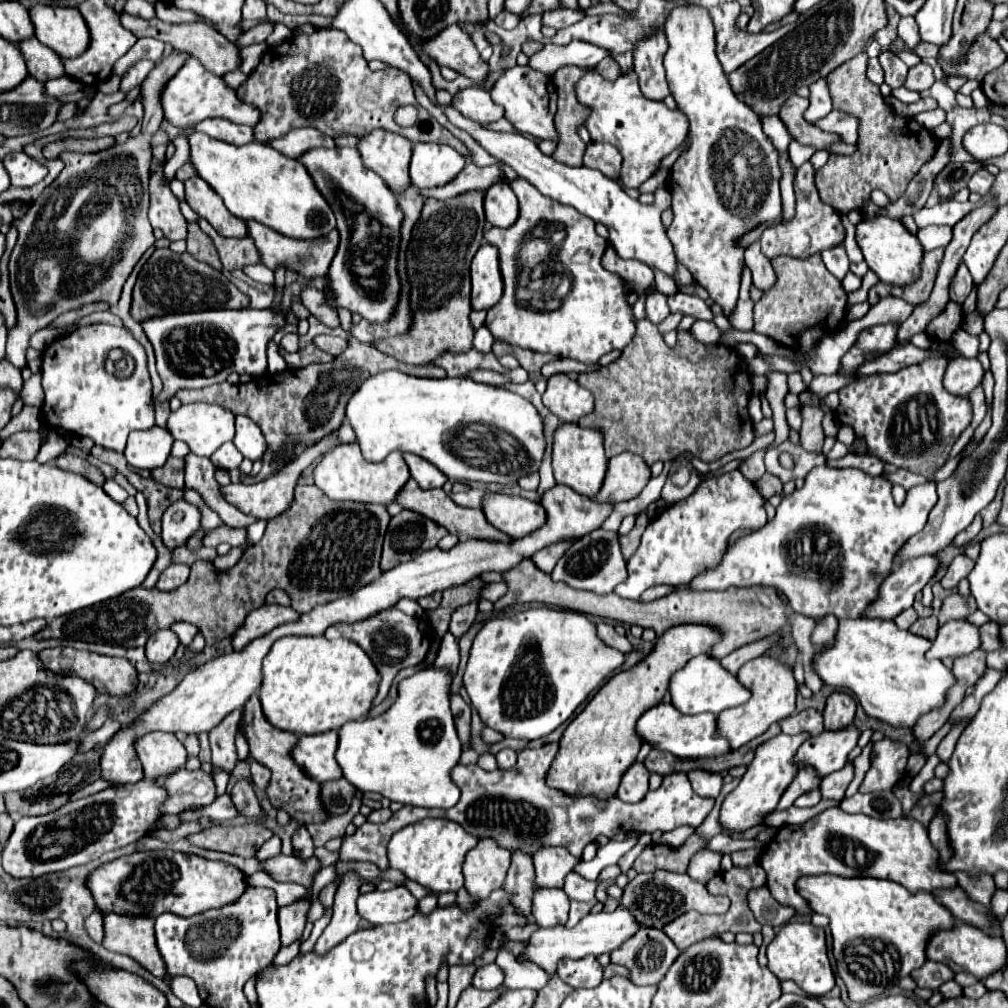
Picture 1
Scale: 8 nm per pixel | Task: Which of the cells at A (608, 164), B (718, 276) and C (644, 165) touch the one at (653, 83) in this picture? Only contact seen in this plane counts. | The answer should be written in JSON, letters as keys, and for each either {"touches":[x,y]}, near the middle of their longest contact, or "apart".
{"A":"apart","B":{"touches":[663,59]},"C":{"touches":[641,91]}}

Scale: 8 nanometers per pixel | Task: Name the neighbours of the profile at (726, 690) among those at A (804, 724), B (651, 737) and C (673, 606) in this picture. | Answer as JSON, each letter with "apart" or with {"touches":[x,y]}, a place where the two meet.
{"A":"apart","B":{"touches":[690,715]},"C":{"touches":[712,657]}}

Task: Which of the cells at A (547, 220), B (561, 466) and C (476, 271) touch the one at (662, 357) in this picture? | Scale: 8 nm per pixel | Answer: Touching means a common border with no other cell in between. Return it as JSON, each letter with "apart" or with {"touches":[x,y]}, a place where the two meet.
{"A":{"touches":[633,335]},"B":{"touches":[601,436]},"C":"apart"}

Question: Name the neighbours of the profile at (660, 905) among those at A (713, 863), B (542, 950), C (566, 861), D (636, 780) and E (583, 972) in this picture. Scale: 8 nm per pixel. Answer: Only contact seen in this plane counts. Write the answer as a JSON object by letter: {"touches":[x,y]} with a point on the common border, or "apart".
{"A":{"touches":[695,879]},"B":{"touches":[630,915]},"C":"apart","D":"apart","E":"apart"}

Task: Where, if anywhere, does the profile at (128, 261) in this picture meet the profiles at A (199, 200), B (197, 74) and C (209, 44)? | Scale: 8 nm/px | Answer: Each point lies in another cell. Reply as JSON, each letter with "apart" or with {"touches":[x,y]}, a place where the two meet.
{"A":"apart","B":{"touches":[165,84]},"C":{"touches":[184,51]}}

